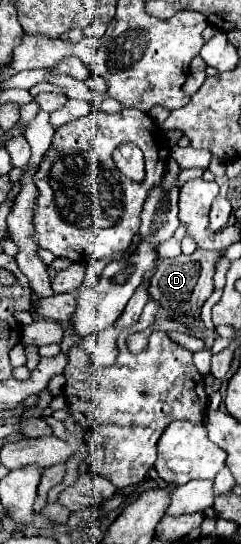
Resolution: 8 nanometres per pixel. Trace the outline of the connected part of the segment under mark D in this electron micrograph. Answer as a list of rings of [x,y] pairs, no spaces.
[[[196,249],[192,255],[180,255],[180,257],[174,257],[174,259],[162,259],[158,263],[158,269],[150,277],[148,293],[150,293],[152,299],[158,299],[162,309],[168,311],[168,319],[178,315],[180,311],[192,311],[194,317],[200,315],[202,303],[214,291],[212,275],[214,275],[214,267],[216,267],[218,255],[222,255],[222,251]]]

